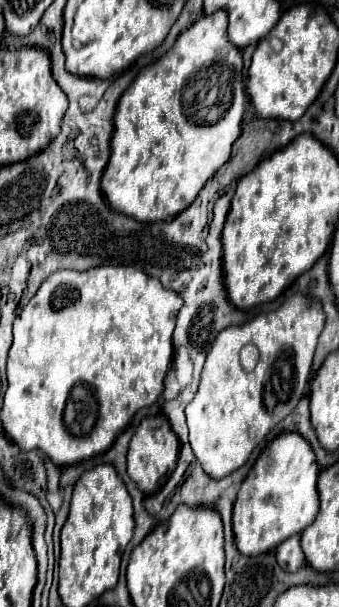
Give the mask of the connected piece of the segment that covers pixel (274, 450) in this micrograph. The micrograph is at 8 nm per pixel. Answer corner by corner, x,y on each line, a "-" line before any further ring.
284,432
274,438
242,482
234,502
232,524
238,550
248,556
264,554
282,544
282,540
300,534
306,526
310,526
320,508
316,478
316,456
302,434

